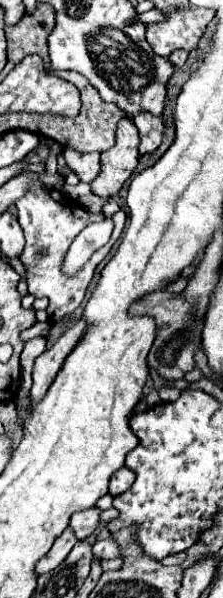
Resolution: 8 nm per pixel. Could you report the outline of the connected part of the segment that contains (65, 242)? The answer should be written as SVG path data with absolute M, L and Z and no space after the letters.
M31 184L29 192L25 196L21 196L17 202L17 216L19 216L19 224L25 232L25 248L23 252L19 254L19 260L23 262L25 266L25 280L27 280L27 286L29 286L29 294L33 294L35 298L49 298L49 306L47 306L47 314L49 314L49 320L51 322L57 322L61 320L63 316L71 314L73 310L79 308L79 304L83 302L85 294L87 294L87 288L93 280L93 274L95 274L95 268L97 264L109 254L111 246L117 242L117 238L121 236L123 232L123 226L125 226L125 212L119 210L111 216L111 220L115 222L115 228L113 228L113 236L111 240L99 250L95 252L87 264L77 272L77 276L65 276L61 272L63 268L63 258L71 246L71 242L75 240L75 236L91 222L95 220L103 220L105 216L103 214L89 214L87 210L83 210L79 206L79 202L75 202L73 198L69 198L67 194L63 194L61 190L51 190L43 184Z

